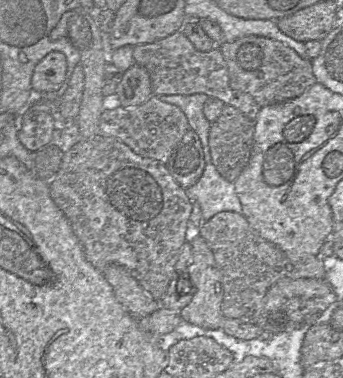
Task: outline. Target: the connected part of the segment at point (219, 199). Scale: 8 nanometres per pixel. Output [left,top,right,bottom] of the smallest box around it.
[185,163,242,223]

